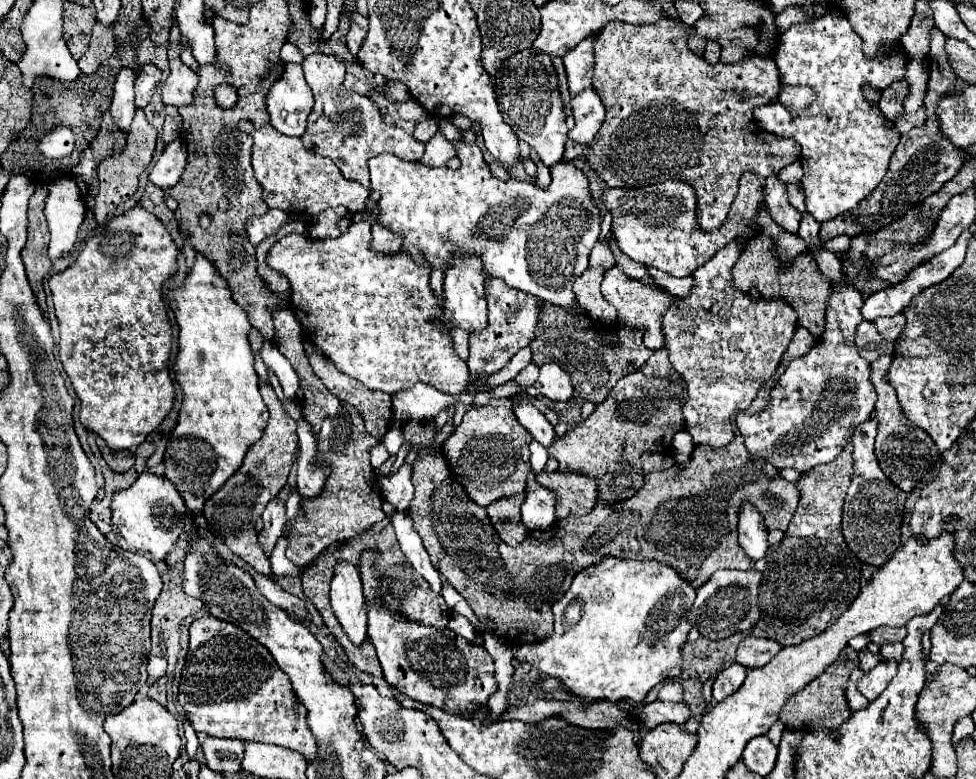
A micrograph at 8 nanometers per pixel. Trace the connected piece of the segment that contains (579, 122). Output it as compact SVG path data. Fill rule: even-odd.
M588 87L571 100L571 108L576 125L574 129L570 129L568 137L580 145L592 143L594 135L600 129L600 123L606 116L606 110L600 97L596 95L592 87Z

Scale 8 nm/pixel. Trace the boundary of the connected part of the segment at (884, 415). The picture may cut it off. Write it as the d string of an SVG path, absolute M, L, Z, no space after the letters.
M884 355L876 361L870 363L872 367L872 383L874 389L878 393L876 399L876 409L874 415L878 417L878 437L876 437L876 459L880 463L880 469L884 471L884 475L896 485L900 487L904 493L910 493L918 481L922 481L928 473L934 471L934 465L940 461L940 453L936 449L936 445L932 445L932 439L928 437L928 433L924 433L920 427L912 425L906 417L904 411L898 403L898 397L892 389L892 385L886 381L886 373L890 369L890 355Z

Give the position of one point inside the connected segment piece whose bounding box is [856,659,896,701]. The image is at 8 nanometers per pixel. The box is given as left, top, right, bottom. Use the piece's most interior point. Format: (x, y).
(871, 684)

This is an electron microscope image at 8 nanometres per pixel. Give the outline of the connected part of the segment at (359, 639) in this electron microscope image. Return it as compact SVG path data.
M338 563L330 589L332 609L352 643L362 645L366 639L366 605L358 569L350 563Z

